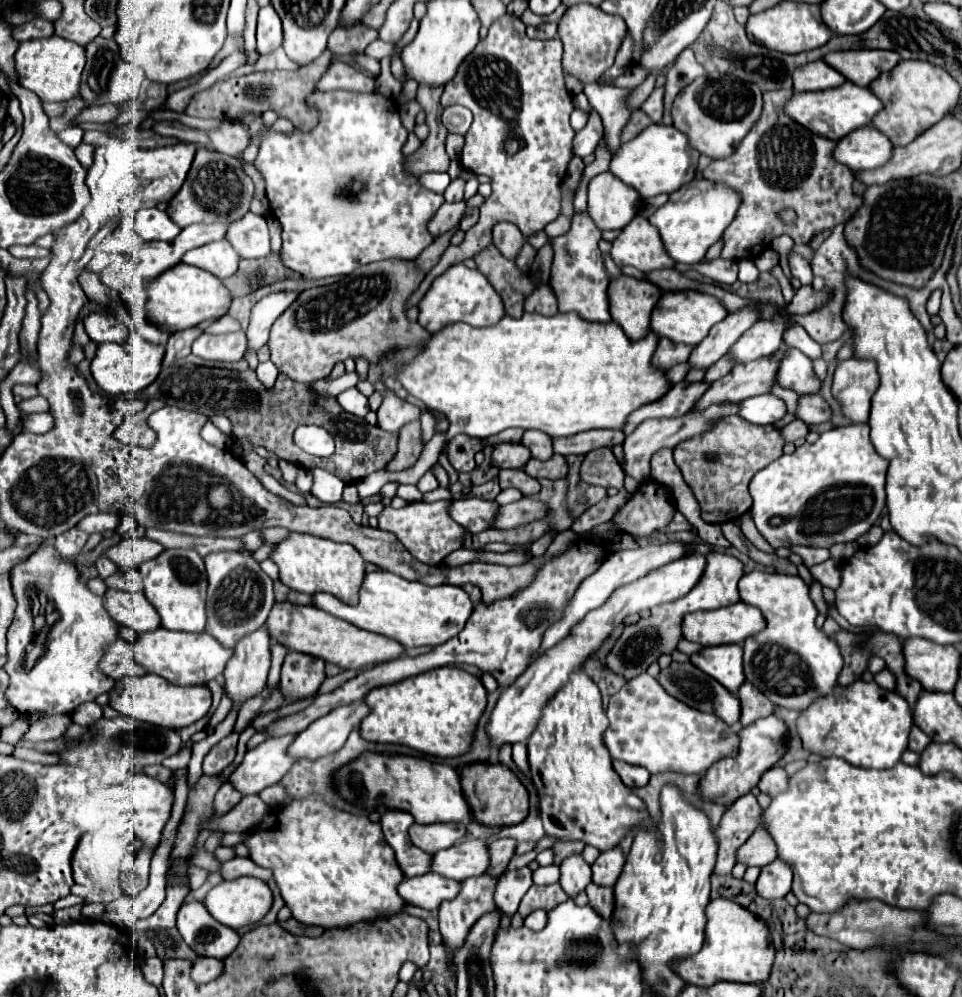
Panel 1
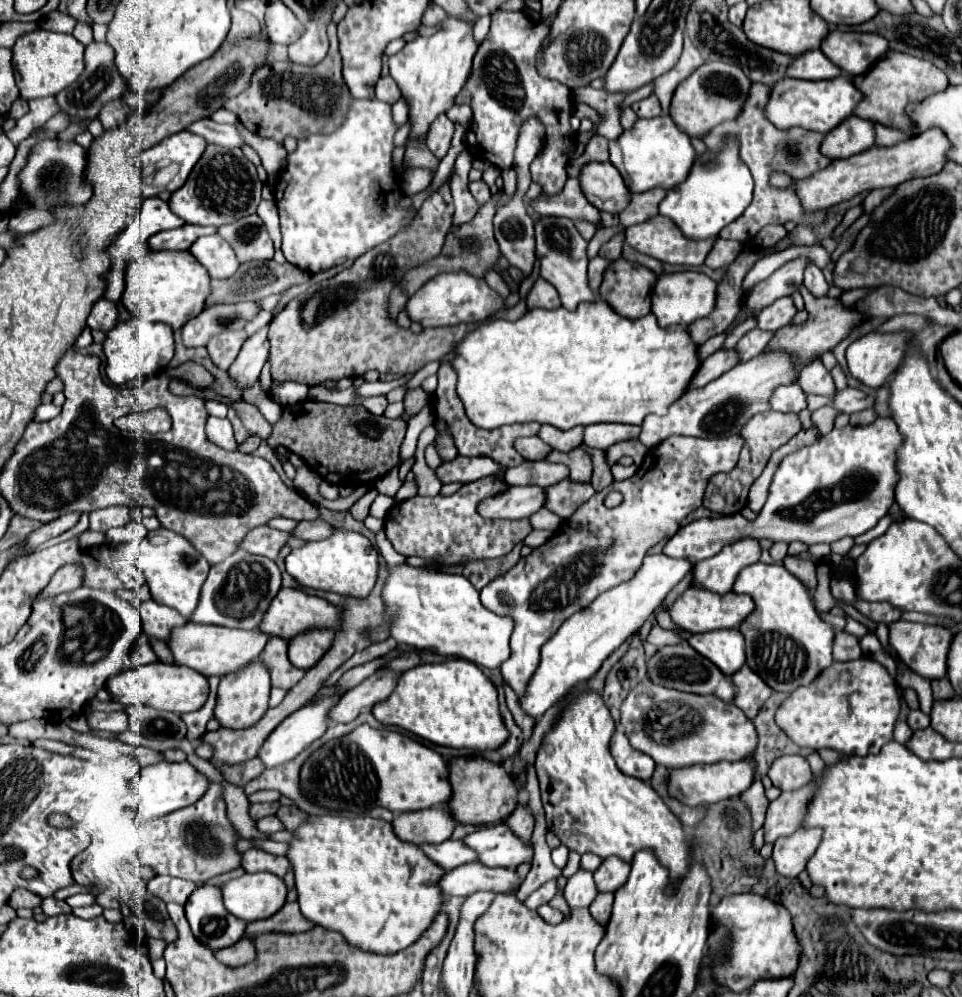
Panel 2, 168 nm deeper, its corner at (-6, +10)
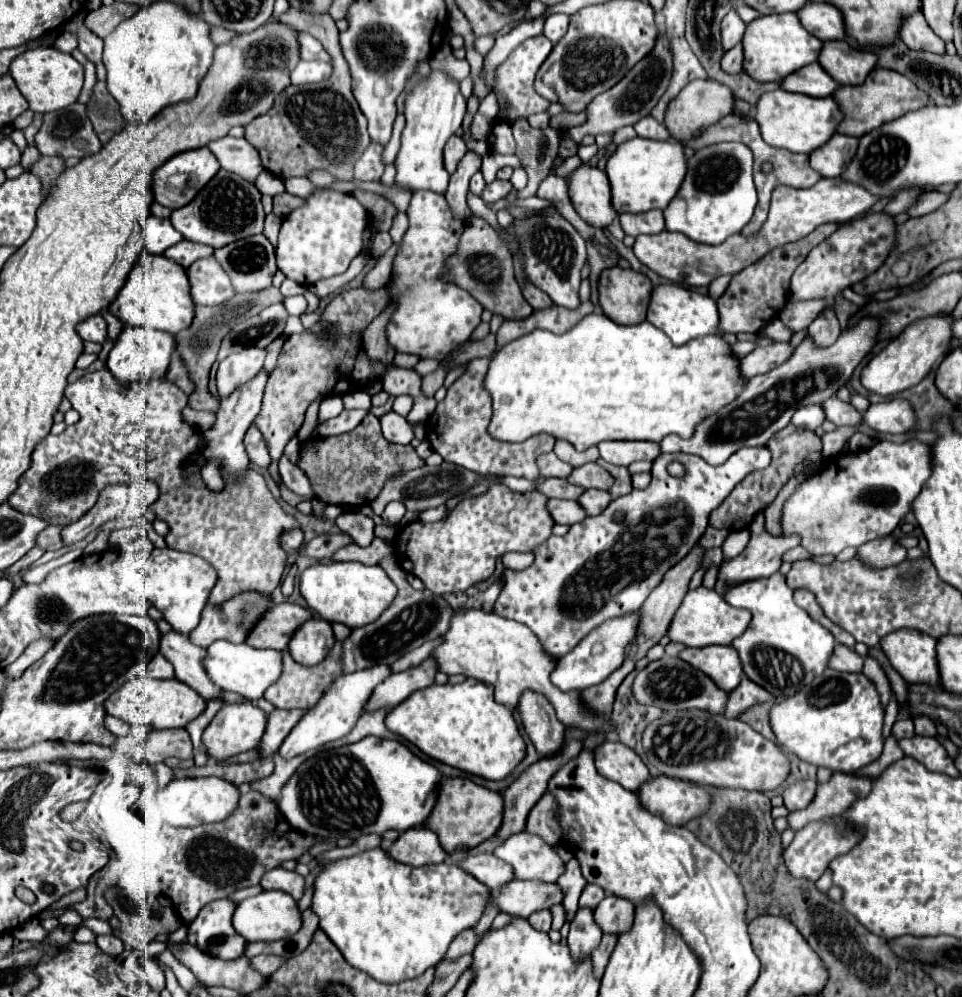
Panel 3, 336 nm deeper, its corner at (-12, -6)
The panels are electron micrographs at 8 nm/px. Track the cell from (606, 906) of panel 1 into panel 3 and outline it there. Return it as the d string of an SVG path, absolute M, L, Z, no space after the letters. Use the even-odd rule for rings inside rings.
M604 934L600 946L598 946L598 948L594 950L594 954L592 954L592 968L594 968L594 976L598 976L598 980L600 980L602 974L604 974L604 968L606 968L608 960L610 960L610 954L612 954L614 946L616 946L616 936Z

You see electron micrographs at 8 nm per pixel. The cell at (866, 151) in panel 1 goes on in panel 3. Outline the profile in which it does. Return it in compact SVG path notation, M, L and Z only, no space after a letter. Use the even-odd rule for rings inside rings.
M836 134L828 142L828 146L818 148L810 154L810 164L822 178L836 178L844 170L844 164L852 160L858 148L858 138Z

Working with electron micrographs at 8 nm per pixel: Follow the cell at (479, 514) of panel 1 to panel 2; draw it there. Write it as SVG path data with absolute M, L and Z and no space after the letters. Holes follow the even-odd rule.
M508 486L502 494L490 496L478 504L478 514L484 518L522 520L538 512L544 504L544 488L538 486Z

